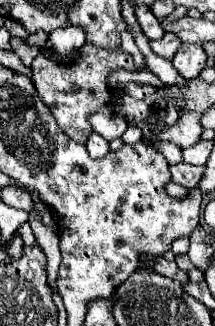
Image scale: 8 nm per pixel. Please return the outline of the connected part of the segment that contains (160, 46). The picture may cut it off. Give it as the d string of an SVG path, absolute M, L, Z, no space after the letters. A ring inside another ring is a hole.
M165 32L165 36L161 40L153 40L151 42L153 52L157 56L161 56L161 58L167 58L167 60L173 60L173 56L175 56L179 46L181 46L181 40L173 32Z

